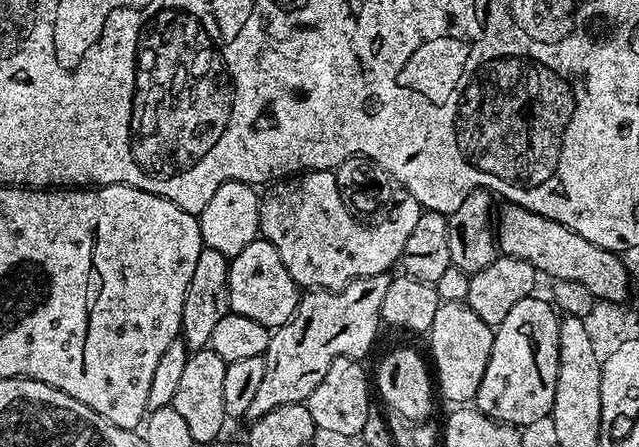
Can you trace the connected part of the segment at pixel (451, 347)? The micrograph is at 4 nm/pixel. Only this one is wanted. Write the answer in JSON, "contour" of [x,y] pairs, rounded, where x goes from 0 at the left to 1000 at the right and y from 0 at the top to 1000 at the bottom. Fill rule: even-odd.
{"contour":[[[692,673],[687,698],[681,698],[681,716],[668,743],[668,758],[678,772],[676,817],[681,821],[681,855],[689,888],[692,881],[700,897],[709,899],[703,904],[728,904],[745,893],[746,870],[768,796],[773,745],[773,732],[750,716],[750,707],[743,707],[740,691],[726,673]]]}

